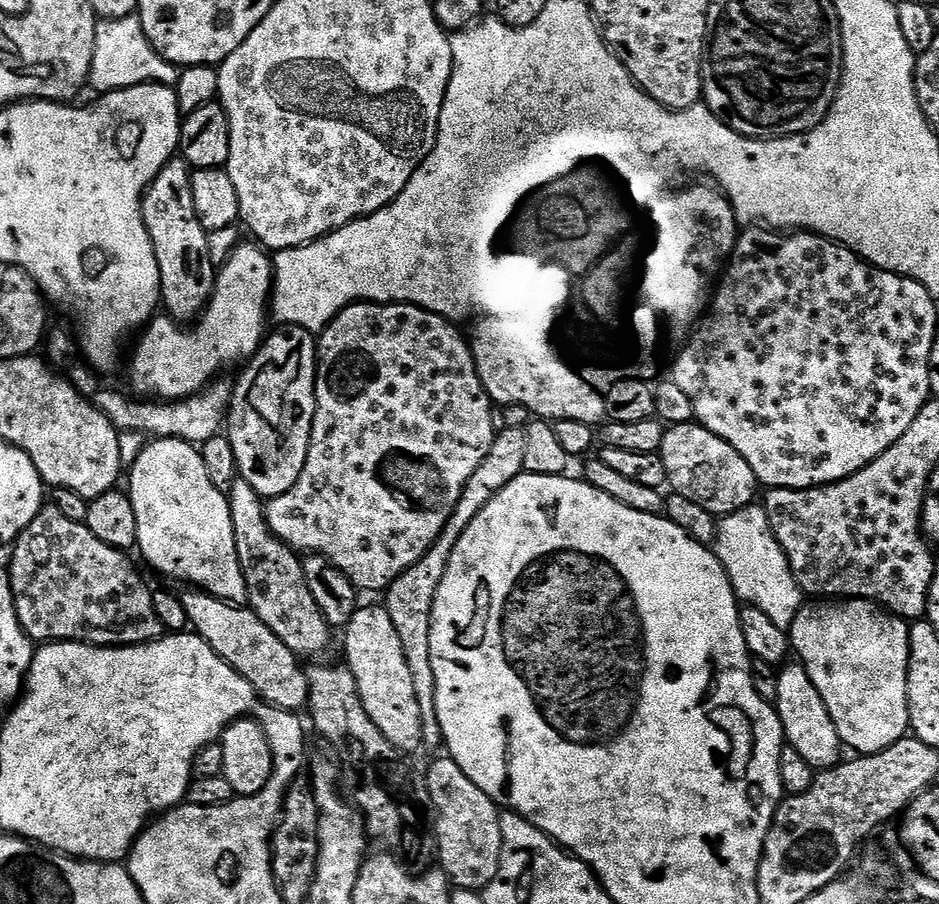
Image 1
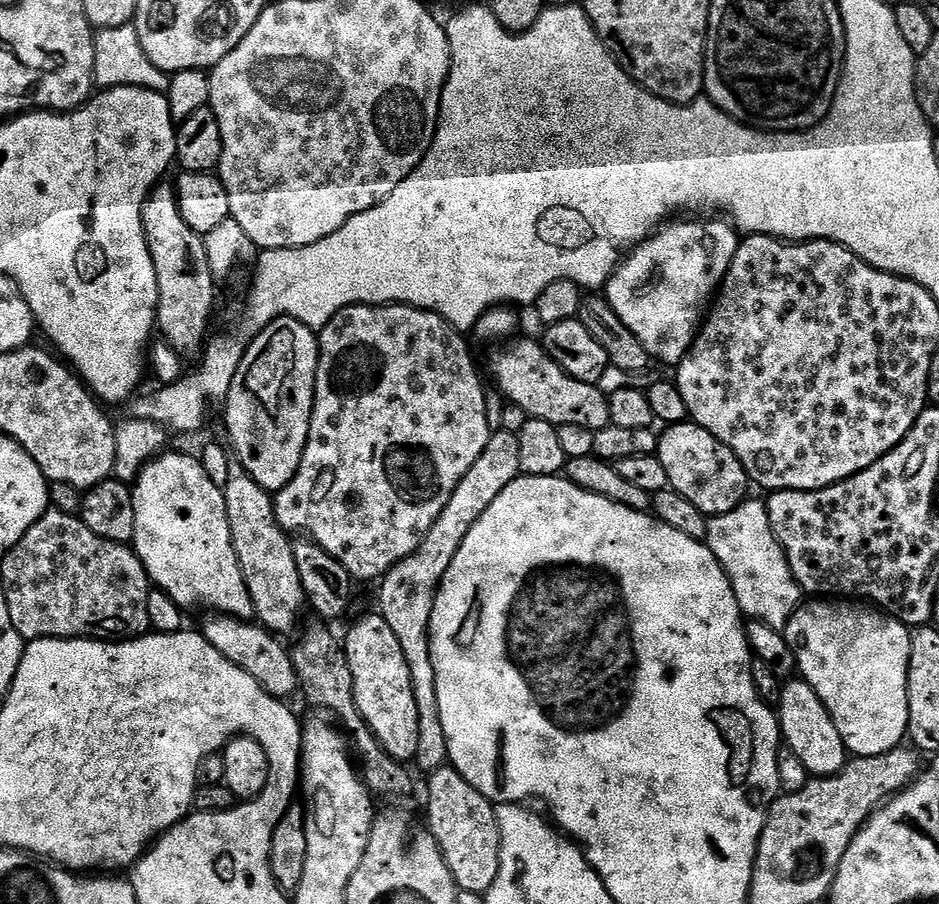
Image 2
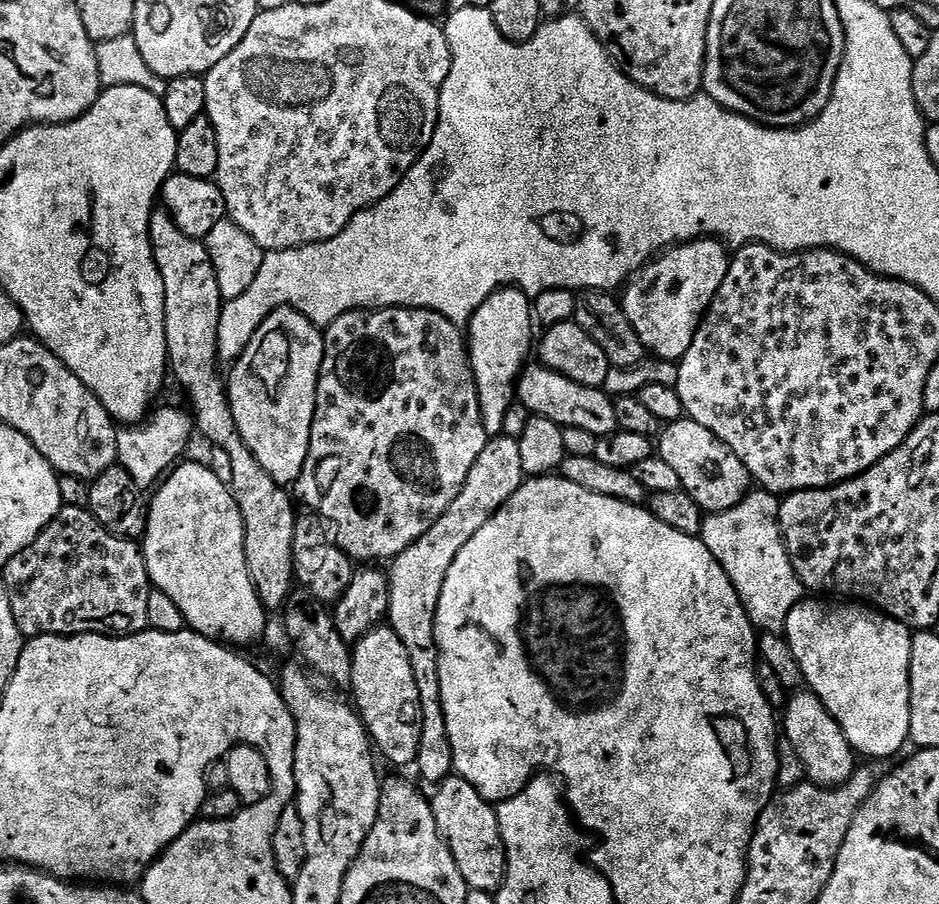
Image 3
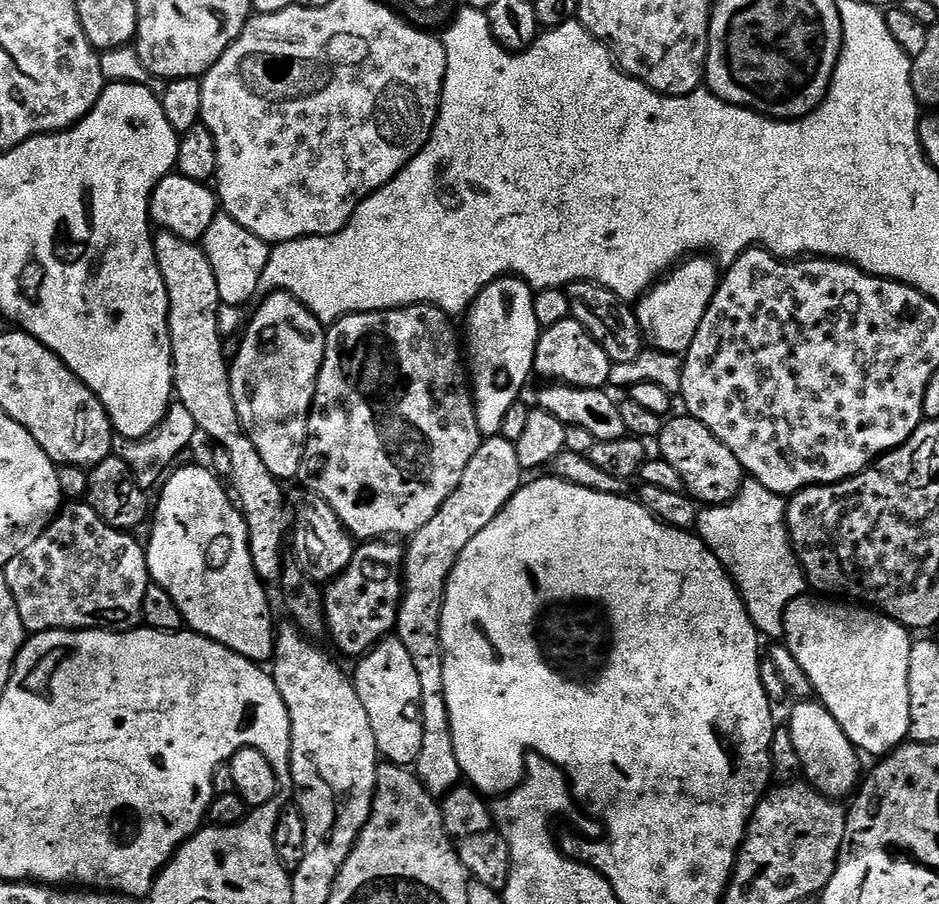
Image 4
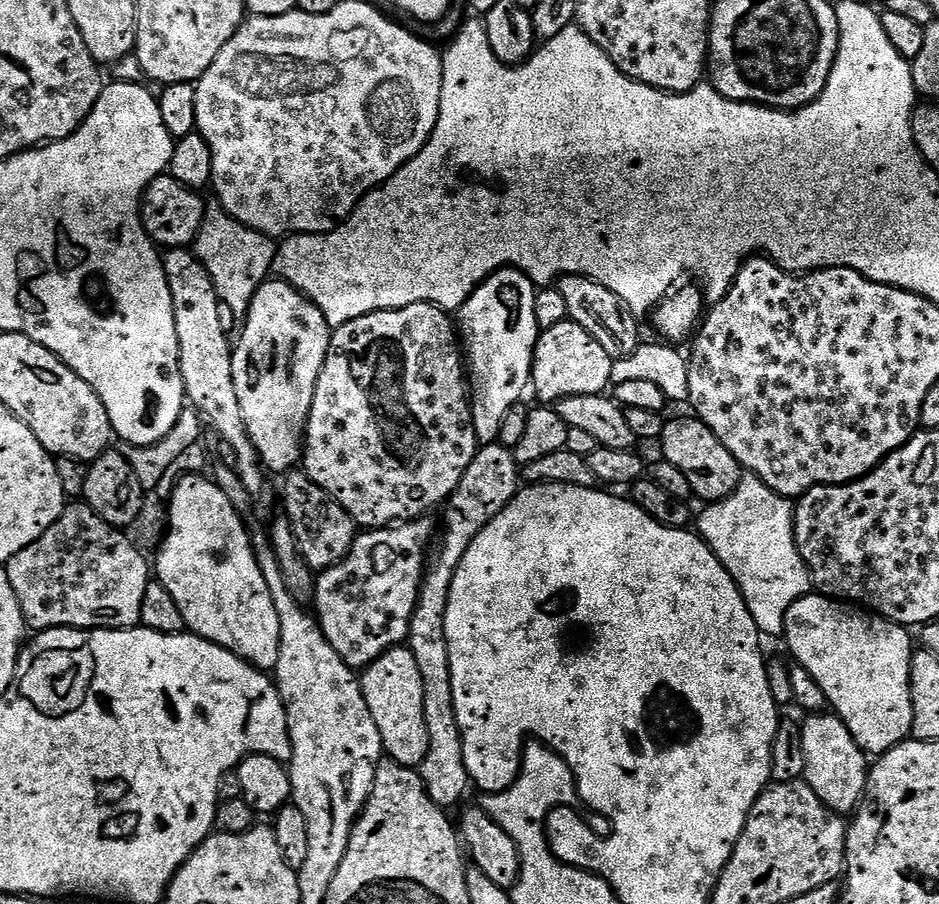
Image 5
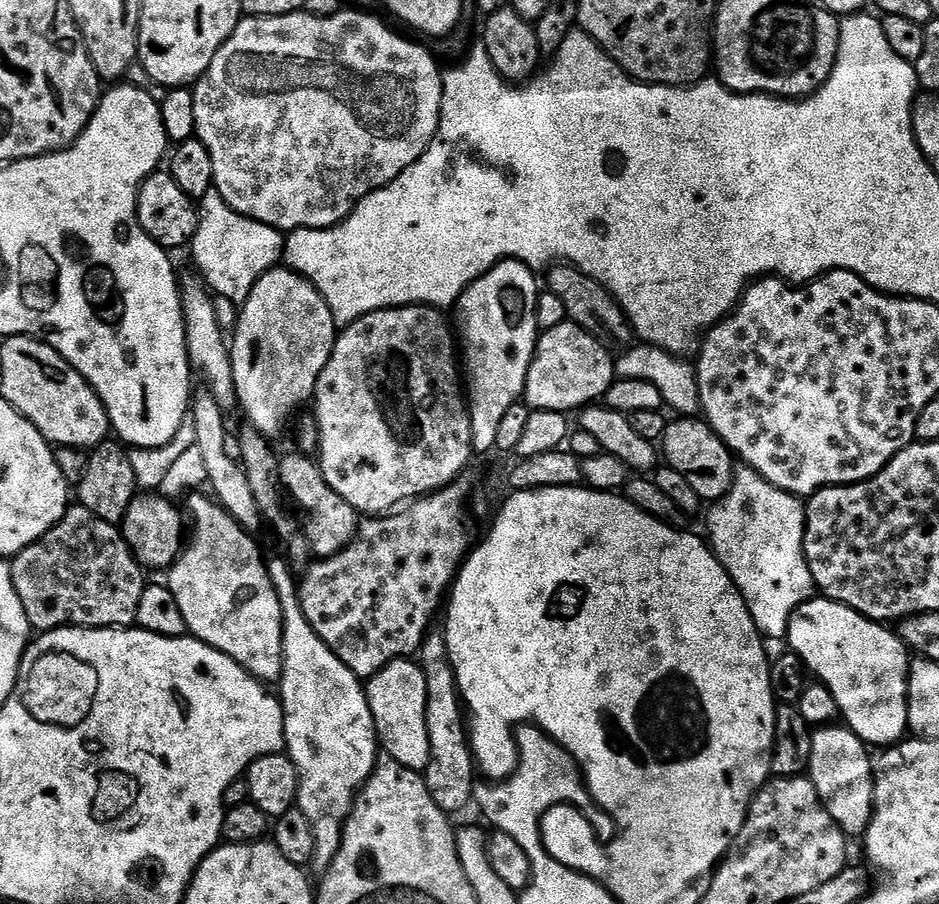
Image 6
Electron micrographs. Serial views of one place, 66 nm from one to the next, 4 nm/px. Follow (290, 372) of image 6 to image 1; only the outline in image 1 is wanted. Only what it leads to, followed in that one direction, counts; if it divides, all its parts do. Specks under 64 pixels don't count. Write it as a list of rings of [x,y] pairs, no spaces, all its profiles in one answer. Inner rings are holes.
[[[281,324],[265,335],[260,349],[243,365],[240,381],[235,381],[232,390],[232,407],[228,409],[226,435],[234,446],[234,458],[239,479],[242,479],[261,498],[286,494],[302,466],[306,466],[306,454],[310,446],[312,423],[316,413],[316,345],[317,337],[298,326]]]

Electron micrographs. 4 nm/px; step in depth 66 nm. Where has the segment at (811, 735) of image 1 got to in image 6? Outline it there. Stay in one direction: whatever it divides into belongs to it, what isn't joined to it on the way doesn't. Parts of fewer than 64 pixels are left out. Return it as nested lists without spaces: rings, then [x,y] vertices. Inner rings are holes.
[[[820,726],[812,733],[810,762],[806,773],[818,798],[844,831],[845,837],[863,837],[872,817],[874,798],[874,760],[868,757],[869,745],[859,740],[847,726]]]

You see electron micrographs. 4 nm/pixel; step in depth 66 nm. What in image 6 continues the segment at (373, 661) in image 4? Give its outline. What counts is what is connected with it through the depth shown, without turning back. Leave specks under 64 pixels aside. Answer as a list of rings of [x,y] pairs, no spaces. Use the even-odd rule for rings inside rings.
[[[412,658],[391,660],[367,681],[370,714],[374,714],[376,738],[383,755],[423,773],[430,762],[430,734],[426,734],[426,674]]]

